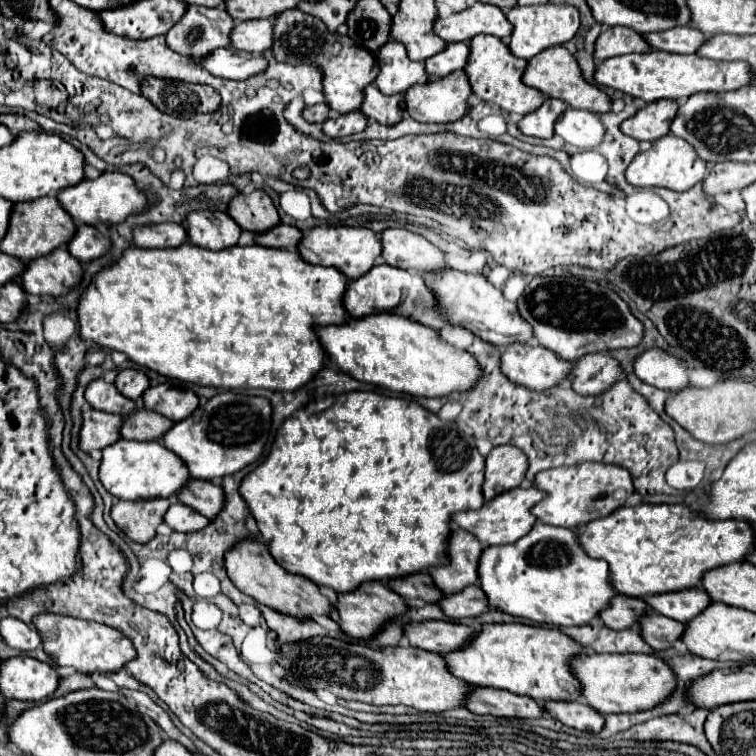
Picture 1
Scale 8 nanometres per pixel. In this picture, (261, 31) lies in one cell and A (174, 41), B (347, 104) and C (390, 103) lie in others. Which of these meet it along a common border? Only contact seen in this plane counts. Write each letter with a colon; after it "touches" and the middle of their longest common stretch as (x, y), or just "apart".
A: touches (230, 32)
B: touches (272, 36)
C: apart

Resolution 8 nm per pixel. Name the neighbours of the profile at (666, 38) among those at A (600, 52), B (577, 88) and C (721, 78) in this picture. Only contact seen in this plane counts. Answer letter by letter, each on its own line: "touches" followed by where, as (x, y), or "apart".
A: touches (645, 41)
B: apart
C: touches (672, 52)

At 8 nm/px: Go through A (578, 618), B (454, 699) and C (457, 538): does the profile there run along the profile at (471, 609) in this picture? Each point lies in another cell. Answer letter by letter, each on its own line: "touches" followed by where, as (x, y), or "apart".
A: touches (485, 594)
B: apart
C: touches (462, 588)

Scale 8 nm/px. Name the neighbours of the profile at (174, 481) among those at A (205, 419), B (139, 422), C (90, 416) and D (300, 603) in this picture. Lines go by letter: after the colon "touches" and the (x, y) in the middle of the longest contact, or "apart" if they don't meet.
A: touches (177, 456)
B: touches (140, 440)
C: touches (112, 444)
D: apart

